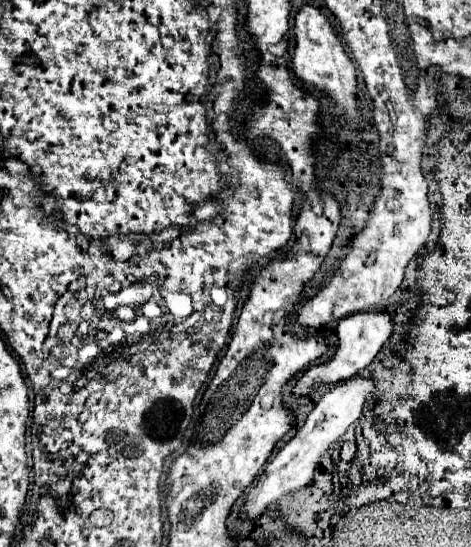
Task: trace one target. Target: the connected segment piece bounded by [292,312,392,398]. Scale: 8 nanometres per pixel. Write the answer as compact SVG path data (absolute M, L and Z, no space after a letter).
M360 312L360 314L352 314L348 318L342 318L336 326L338 344L336 344L334 356L324 364L310 366L302 374L302 378L298 378L296 386L292 388L292 394L296 398L306 398L324 386L336 386L336 384L360 374L376 358L376 354L380 352L382 344L388 340L390 334L392 334L392 318L388 312Z

